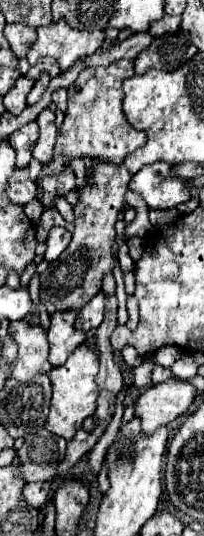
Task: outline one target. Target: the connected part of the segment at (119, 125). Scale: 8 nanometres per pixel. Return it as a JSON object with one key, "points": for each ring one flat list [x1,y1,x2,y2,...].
{"points":[[127,58,113,62,111,66,85,68,77,76,69,92,65,122,55,144,55,158,43,166,41,176,59,172,65,166,65,158,101,156,105,162,121,164,129,152,135,152,147,142,147,136,141,130,135,130,131,124,127,124,127,118,121,110,121,84,129,76,133,76,133,60]]}

